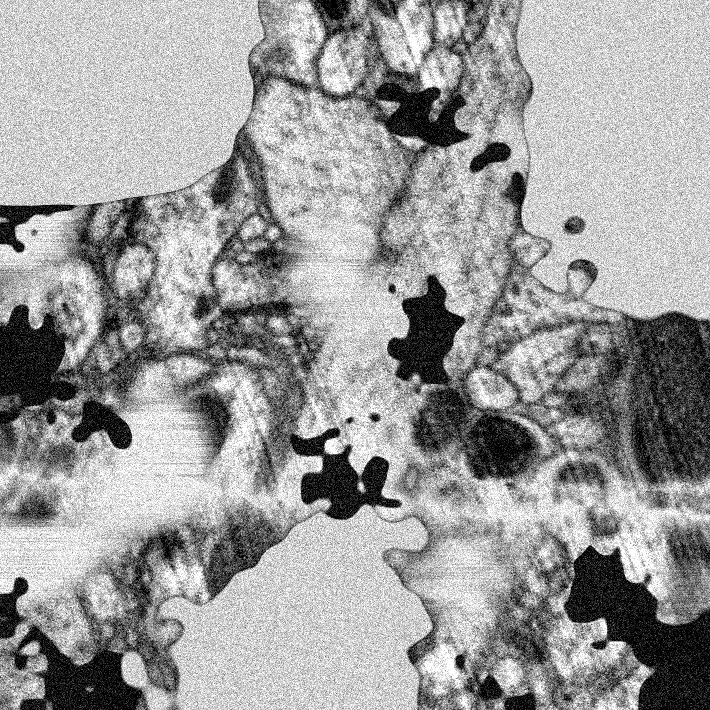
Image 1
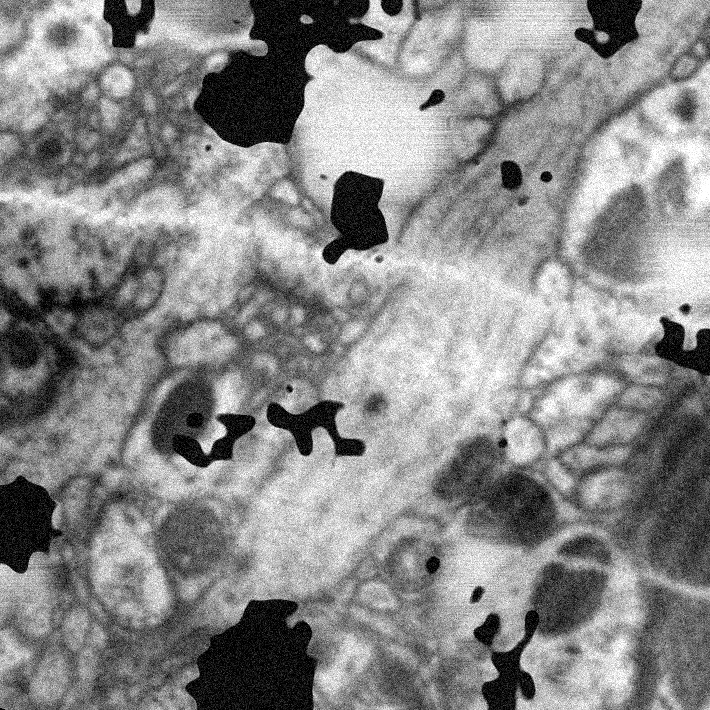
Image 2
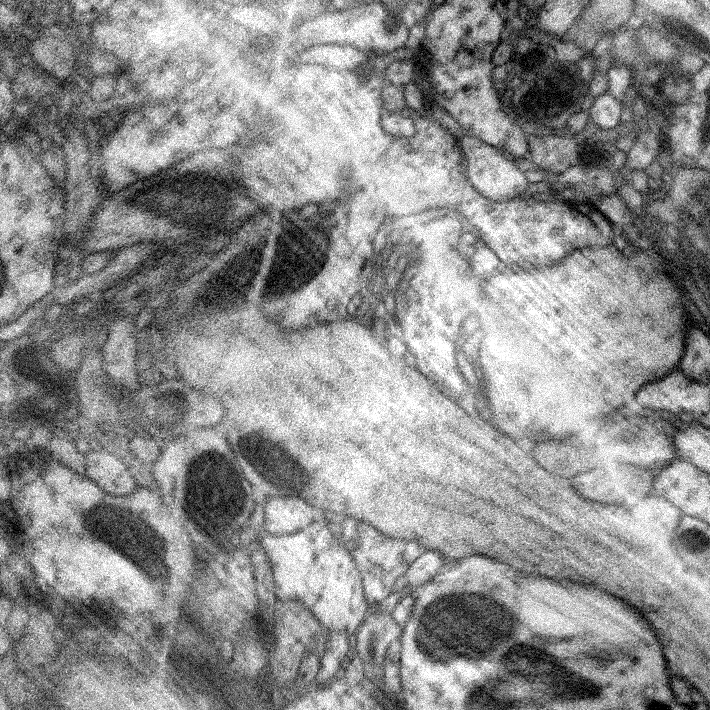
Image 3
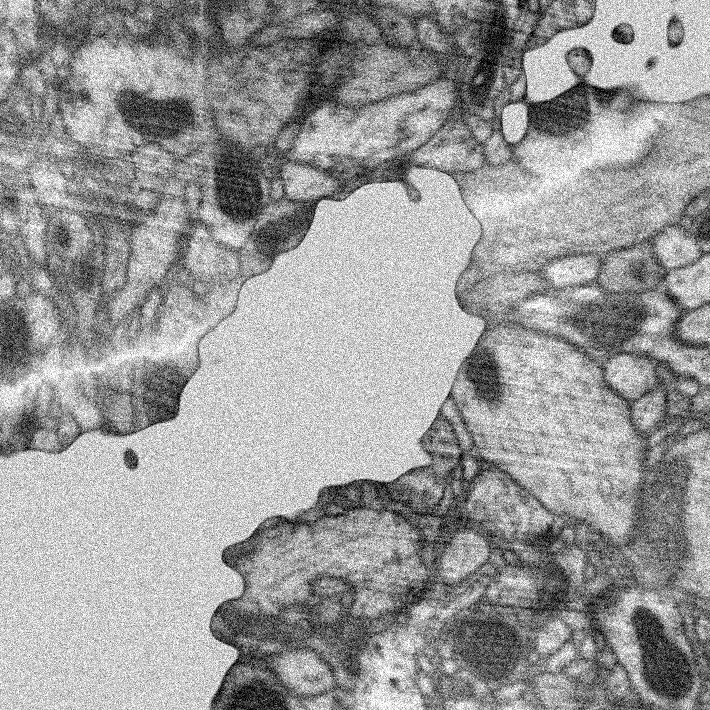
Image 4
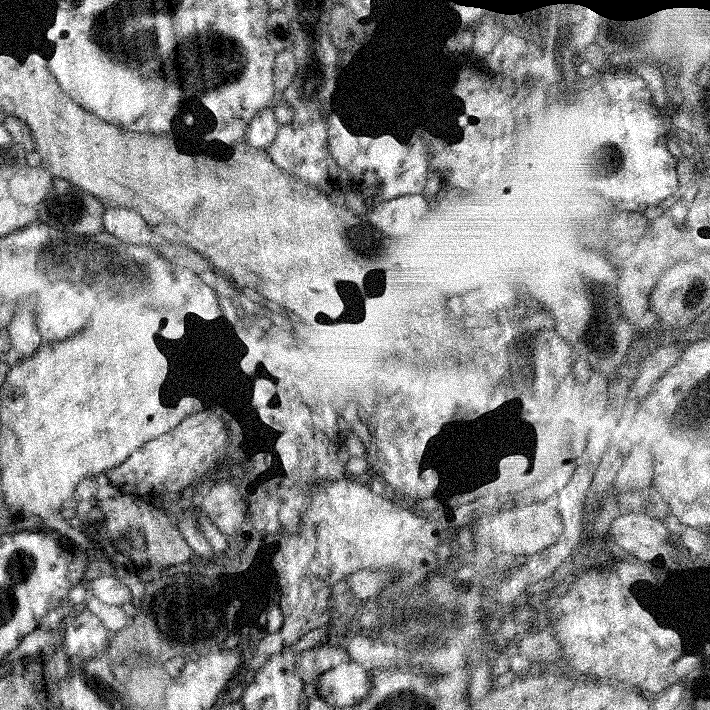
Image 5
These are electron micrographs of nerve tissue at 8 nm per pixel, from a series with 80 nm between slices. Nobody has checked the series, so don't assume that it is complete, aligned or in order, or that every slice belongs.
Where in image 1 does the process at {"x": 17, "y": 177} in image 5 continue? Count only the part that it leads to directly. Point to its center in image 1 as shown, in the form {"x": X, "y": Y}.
{"x": 439, "y": 75}

